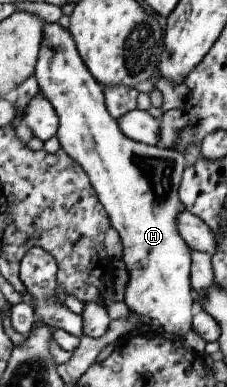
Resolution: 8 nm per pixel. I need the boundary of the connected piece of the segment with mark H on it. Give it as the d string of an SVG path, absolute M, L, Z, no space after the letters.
M46 23L42 37L33 76L40 94L48 100L56 114L58 129L55 136L60 149L82 168L111 228L119 235L120 260L128 273L122 302L130 313L157 320L166 335L181 336L190 329L191 319L197 311L189 276L192 250L184 243L176 227L182 211L177 191L185 168L183 154L172 149L160 149L156 145L136 143L124 137L117 121L110 118L106 111L102 86L95 82L85 68L67 30L57 23Z

